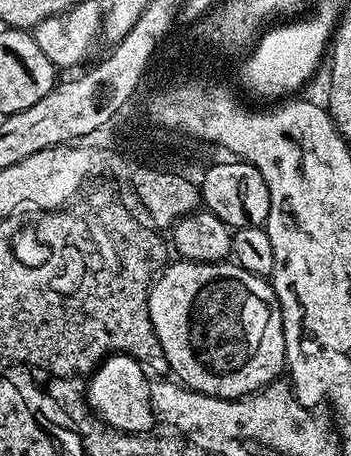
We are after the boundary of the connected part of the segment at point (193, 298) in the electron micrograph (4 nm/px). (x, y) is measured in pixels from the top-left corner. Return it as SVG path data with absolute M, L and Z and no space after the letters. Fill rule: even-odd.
M232 260L170 261L149 290L149 315L164 361L169 361L170 368L177 373L176 381L198 394L212 398L243 398L278 381L286 369L283 316L272 285Z

